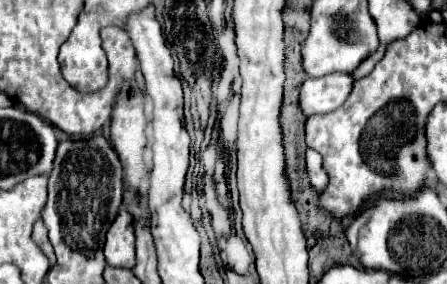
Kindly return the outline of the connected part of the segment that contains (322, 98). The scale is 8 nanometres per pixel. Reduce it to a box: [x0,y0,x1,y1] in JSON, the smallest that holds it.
[300,74,352,116]

